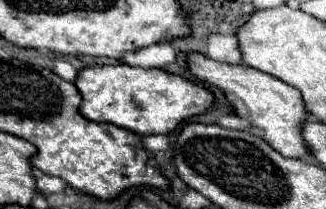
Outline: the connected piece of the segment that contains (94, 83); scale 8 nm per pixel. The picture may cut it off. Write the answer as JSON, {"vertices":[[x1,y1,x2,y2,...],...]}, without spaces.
{"vertices":[[127,63,85,67,79,71,75,87,83,95,81,113,87,119,113,123,139,135,173,133,179,123,209,111,215,103,215,95,199,83,187,81,163,69,143,69]]}

